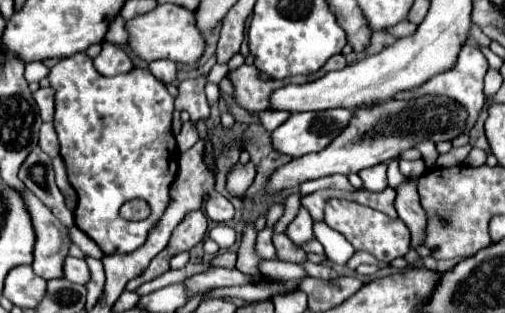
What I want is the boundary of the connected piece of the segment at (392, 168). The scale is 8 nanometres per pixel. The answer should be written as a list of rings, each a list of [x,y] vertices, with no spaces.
[[[394,159],[387,164],[387,178],[388,178],[388,185],[390,187],[396,188],[405,180],[407,177],[403,176],[399,169],[399,161]]]

